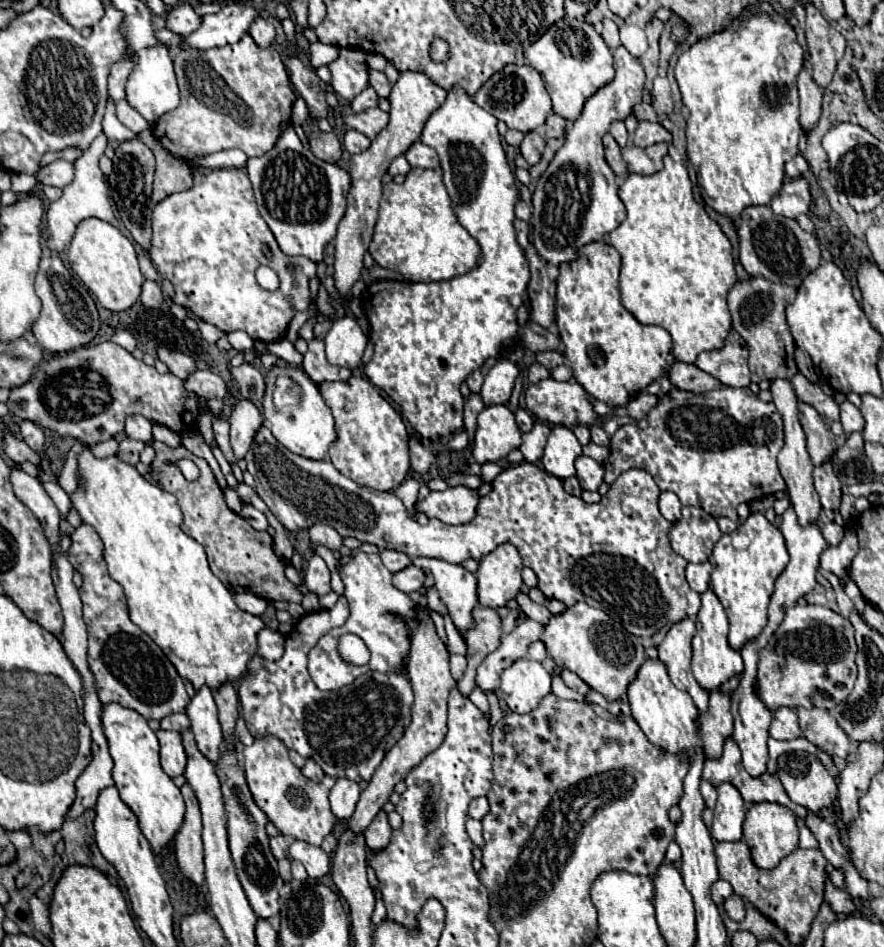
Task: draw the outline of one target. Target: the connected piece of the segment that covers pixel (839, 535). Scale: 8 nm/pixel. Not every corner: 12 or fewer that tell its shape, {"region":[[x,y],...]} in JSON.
{"region":[[836,522],[822,524],[822,534],[830,546],[844,538],[844,528]]}

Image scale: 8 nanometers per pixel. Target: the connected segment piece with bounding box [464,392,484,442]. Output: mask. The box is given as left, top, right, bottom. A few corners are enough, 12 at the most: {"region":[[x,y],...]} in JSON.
{"region":[[470,392],[464,404],[464,430],[472,442],[476,416],[484,408],[480,394]]}

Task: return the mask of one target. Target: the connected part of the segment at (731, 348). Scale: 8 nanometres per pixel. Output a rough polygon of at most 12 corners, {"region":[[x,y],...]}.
{"region":[[730,332],[696,366],[726,386],[748,386],[748,348]]}

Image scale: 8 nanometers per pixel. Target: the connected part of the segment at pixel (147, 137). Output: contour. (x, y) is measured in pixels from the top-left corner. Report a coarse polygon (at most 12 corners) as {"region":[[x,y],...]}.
{"region":[[154,130],[138,136],[156,156],[152,202],[192,186],[192,168]]}

